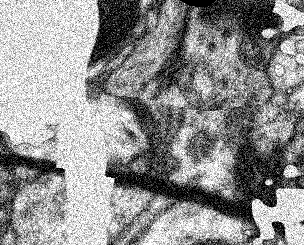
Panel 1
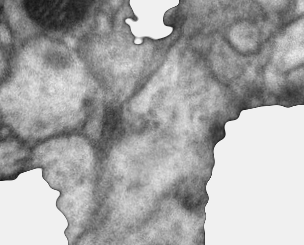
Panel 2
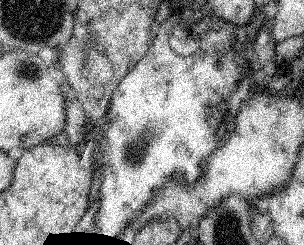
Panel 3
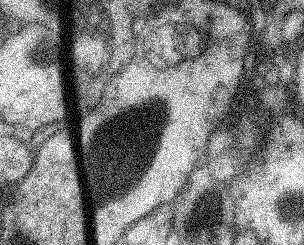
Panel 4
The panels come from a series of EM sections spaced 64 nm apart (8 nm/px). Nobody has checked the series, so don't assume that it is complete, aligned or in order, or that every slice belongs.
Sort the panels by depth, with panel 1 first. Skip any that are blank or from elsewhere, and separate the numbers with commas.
1, 2, 3, 4

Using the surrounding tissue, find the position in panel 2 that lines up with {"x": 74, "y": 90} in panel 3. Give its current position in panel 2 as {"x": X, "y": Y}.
{"x": 97, "y": 80}

